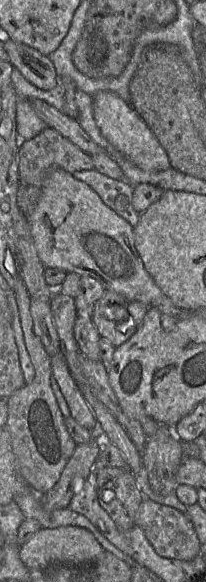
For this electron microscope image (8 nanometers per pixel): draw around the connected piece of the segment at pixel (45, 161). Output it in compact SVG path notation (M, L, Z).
M46 127L41 133L31 139L20 141L18 157L22 185L40 187L47 174L54 169L64 169L72 174L80 170L93 169L91 155L51 127Z

